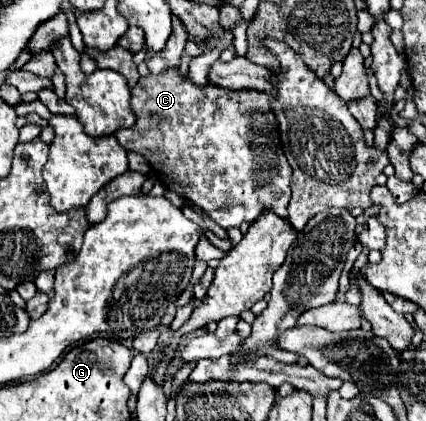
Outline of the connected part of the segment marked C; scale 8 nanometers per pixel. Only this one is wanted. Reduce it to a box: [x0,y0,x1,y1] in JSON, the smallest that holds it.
[115,69,291,227]

